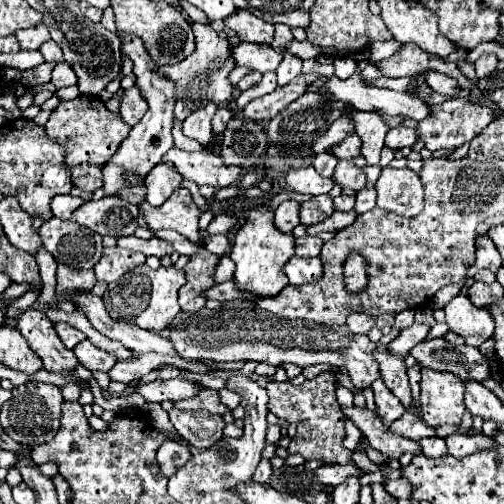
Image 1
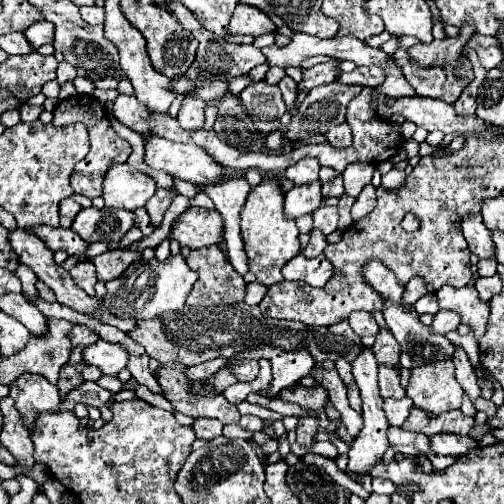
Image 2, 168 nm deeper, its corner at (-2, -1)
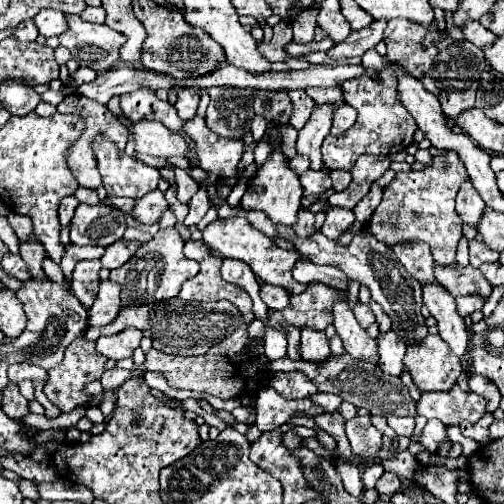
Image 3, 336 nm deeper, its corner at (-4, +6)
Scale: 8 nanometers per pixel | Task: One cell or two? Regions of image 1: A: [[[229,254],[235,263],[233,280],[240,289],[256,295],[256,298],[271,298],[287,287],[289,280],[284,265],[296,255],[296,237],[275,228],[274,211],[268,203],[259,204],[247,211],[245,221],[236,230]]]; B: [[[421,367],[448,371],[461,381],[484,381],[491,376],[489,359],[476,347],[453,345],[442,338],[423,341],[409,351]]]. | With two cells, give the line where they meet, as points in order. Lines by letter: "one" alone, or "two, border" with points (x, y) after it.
A: one
B: one

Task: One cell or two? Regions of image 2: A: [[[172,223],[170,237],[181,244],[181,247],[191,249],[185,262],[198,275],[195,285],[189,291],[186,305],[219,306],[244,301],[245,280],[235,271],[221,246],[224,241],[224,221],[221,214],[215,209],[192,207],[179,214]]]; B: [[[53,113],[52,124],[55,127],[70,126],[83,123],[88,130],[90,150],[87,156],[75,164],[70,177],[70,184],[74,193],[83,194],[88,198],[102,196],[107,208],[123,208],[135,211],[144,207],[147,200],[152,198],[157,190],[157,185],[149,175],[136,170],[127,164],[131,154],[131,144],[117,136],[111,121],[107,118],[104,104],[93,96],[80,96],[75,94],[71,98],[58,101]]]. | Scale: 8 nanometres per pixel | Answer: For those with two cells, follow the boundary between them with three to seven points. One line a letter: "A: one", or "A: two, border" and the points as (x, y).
A: two, border (220, 245), (213, 244), (191, 249)
B: two, border (125, 163), (113, 165), (104, 174), (102, 195)

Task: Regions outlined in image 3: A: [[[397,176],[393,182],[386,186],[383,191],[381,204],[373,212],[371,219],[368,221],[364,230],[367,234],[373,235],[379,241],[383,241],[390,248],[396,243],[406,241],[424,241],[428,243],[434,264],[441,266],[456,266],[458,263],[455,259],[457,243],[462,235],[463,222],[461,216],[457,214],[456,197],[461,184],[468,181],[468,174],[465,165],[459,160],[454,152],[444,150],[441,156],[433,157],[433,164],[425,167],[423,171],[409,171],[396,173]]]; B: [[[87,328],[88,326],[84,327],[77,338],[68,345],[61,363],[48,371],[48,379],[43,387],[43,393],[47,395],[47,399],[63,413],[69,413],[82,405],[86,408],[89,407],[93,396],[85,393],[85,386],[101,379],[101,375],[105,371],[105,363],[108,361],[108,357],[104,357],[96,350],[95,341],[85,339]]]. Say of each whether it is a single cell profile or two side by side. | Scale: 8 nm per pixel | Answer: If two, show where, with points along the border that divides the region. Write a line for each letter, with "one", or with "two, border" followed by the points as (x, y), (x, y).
A: one
B: one

